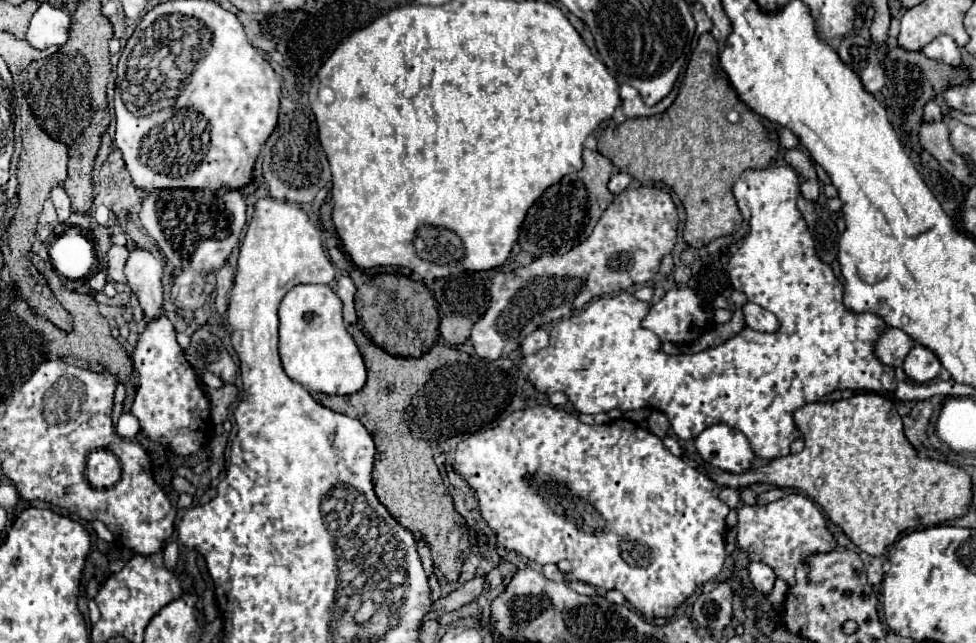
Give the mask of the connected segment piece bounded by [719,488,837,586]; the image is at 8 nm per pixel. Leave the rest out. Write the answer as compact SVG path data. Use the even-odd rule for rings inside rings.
M723 488L719 498L735 508L737 512L737 544L747 550L749 560L765 562L777 574L777 578L785 580L789 586L795 584L795 568L805 556L813 552L833 552L837 550L837 542L827 528L827 518L821 514L817 504L803 494L787 494L785 498L771 504L745 504L739 498L739 490Z

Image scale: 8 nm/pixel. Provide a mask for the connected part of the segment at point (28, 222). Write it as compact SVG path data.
M23 106L21 110L21 140L23 140L23 152L19 156L17 162L17 178L19 178L19 204L15 210L15 216L5 232L5 236L1 236L1 252L5 256L5 264L11 270L11 278L13 282L19 286L21 290L21 298L43 318L51 320L57 328L71 332L73 330L73 320L69 316L69 312L57 302L53 292L47 288L45 278L37 272L37 268L31 264L29 260L29 252L31 252L31 244L35 240L35 228L37 228L37 218L43 210L43 202L49 198L51 188L61 186L63 180L67 178L67 146L63 142L57 142L53 138L49 138L41 126L35 122L35 118L31 116L29 108Z

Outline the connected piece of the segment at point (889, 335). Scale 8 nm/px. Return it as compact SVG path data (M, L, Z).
M889 328L875 344L875 354L877 358L887 364L887 366L901 366L905 356L909 354L909 350L915 346L913 338L909 334L905 334L899 328Z

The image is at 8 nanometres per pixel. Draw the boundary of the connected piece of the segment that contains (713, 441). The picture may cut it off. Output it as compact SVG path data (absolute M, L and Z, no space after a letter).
M715 424L705 428L695 440L701 458L715 470L733 474L747 472L755 454L743 432L729 428L727 424Z

